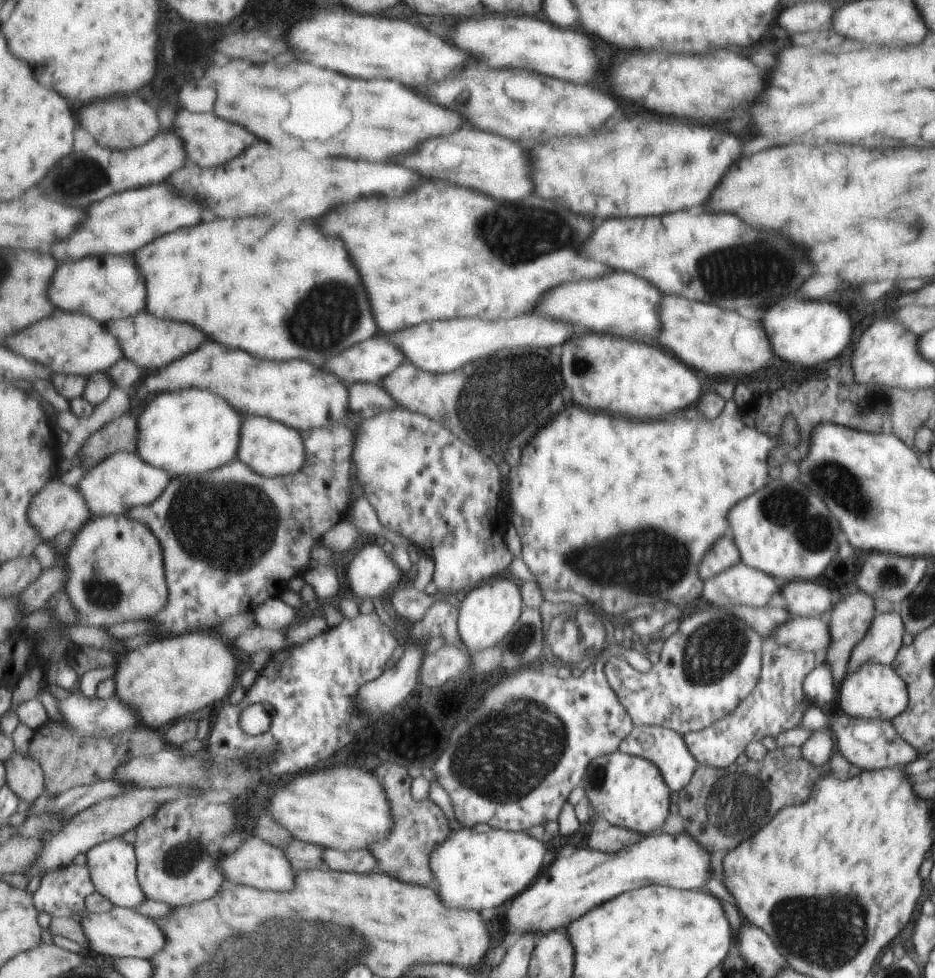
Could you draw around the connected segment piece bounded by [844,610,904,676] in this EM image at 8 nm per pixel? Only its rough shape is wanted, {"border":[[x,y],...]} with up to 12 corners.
{"border":[[897,611],[875,613],[844,676],[867,664],[891,666],[904,626]]}

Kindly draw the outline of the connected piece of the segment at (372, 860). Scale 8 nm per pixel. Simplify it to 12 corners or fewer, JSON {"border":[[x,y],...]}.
{"border":[[324,850],[326,868],[355,874],[381,869],[369,850]]}

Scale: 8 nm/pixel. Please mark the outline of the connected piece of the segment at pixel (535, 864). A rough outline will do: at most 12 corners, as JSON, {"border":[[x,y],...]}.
{"border":[[453,830],[432,856],[437,894],[481,914],[545,864],[527,831]]}

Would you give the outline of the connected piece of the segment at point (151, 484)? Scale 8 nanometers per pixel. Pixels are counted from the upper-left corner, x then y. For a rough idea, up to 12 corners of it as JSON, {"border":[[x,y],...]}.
{"border":[[118,452],[78,483],[95,515],[151,506],[173,482],[138,452]]}

